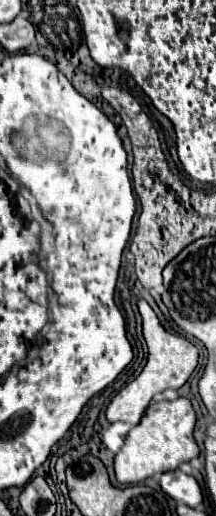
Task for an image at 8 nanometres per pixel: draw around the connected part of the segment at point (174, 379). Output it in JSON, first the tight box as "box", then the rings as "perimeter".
{"box":[105,298,199,426],"perimeter":[[[139,298],[137,308],[139,308],[139,314],[141,314],[141,320],[143,320],[143,338],[145,338],[145,342],[147,342],[147,364],[145,364],[145,368],[141,370],[141,374],[139,374],[133,382],[129,382],[129,384],[109,402],[107,412],[105,412],[105,416],[107,416],[109,422],[121,420],[121,422],[127,422],[127,424],[131,424],[131,426],[139,424],[139,420],[141,420],[145,408],[149,406],[149,402],[153,400],[155,394],[159,394],[159,392],[163,392],[163,390],[167,390],[167,388],[175,388],[175,390],[181,388],[181,386],[189,380],[189,376],[193,374],[193,370],[195,370],[195,366],[197,366],[197,360],[199,360],[199,350],[197,350],[187,338],[183,338],[183,336],[179,336],[179,334],[167,332],[167,330],[159,324],[155,312],[151,310],[151,306],[149,306],[143,298]]]}

